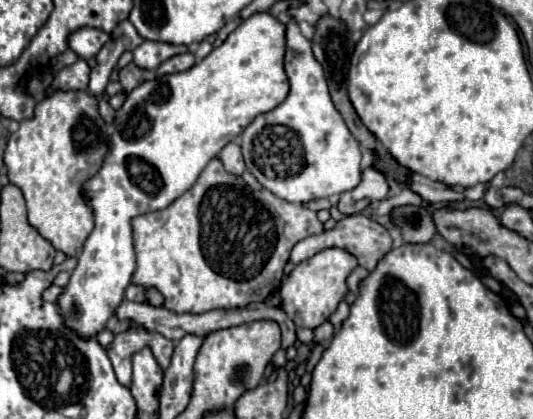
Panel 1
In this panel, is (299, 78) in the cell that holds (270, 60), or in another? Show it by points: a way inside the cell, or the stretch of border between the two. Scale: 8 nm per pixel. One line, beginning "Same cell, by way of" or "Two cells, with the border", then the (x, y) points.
Two cells, with the border (240, 135), (256, 116), (270, 112), (288, 96), (289, 80), (283, 65), (283, 59), (285, 58), (285, 23)

